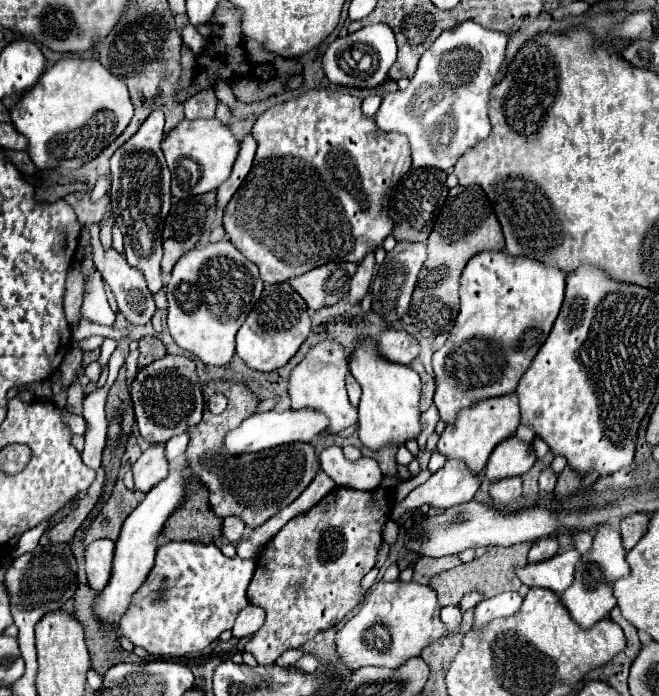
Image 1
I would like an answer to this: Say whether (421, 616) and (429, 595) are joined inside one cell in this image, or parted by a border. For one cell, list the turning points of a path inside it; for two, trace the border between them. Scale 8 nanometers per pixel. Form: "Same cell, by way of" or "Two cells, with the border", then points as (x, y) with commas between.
Same cell, by way of (419, 604)

